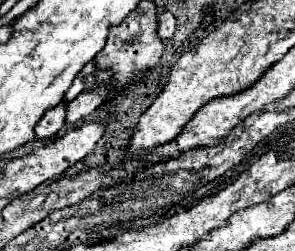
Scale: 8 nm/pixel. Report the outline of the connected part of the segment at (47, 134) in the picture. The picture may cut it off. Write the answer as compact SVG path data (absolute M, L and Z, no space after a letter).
M62 101L44 113L40 123L36 125L36 137L38 139L54 137L64 127L64 121L66 121L66 103Z

